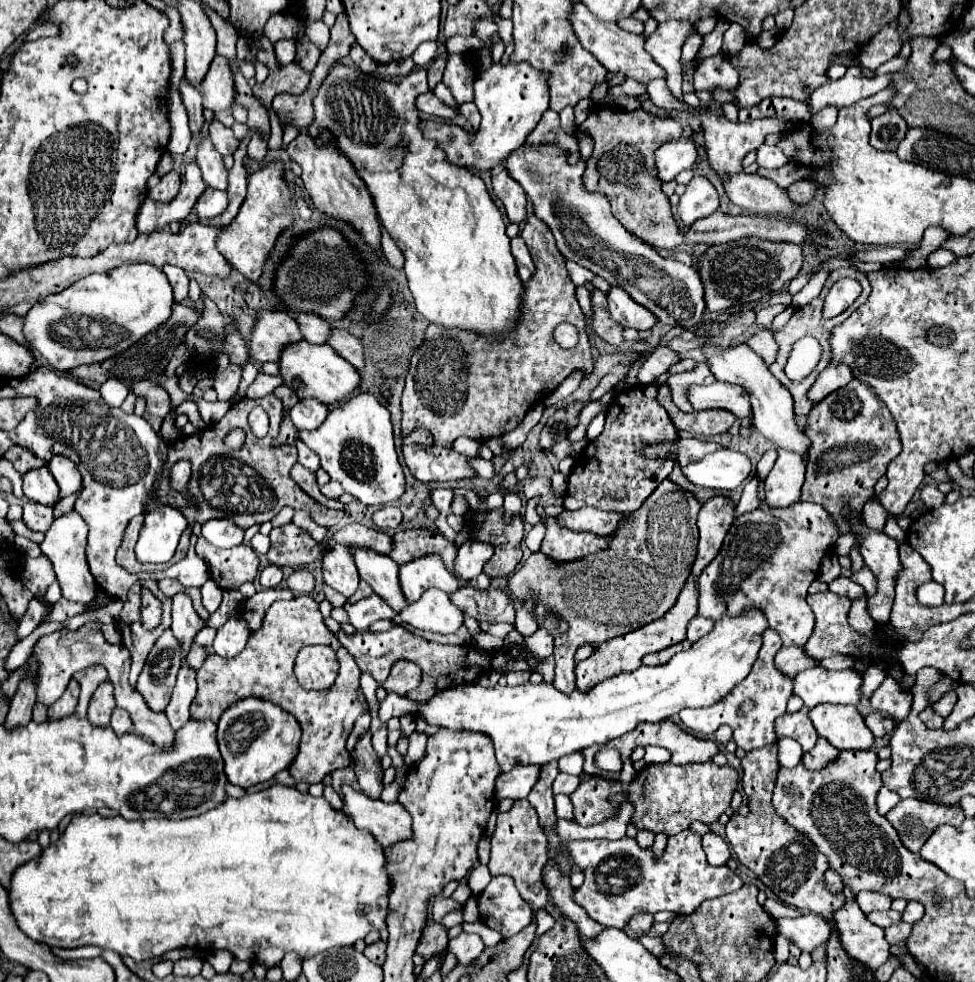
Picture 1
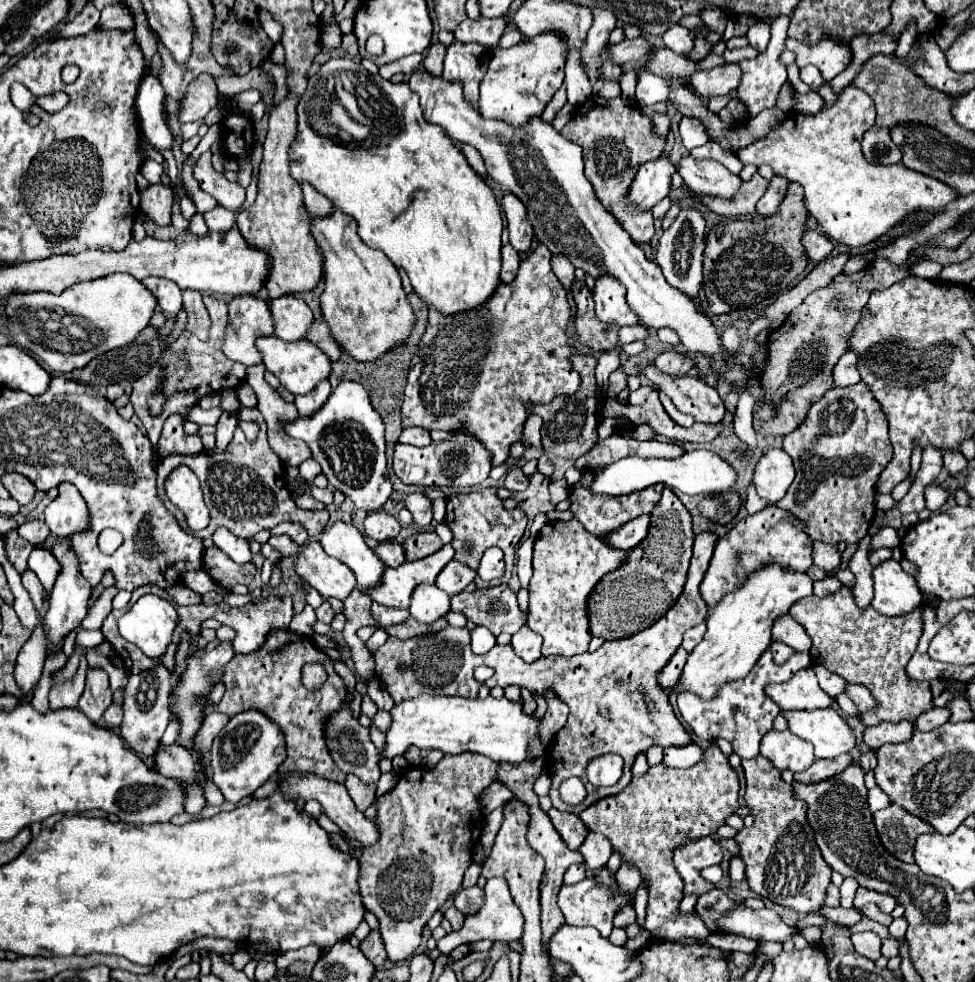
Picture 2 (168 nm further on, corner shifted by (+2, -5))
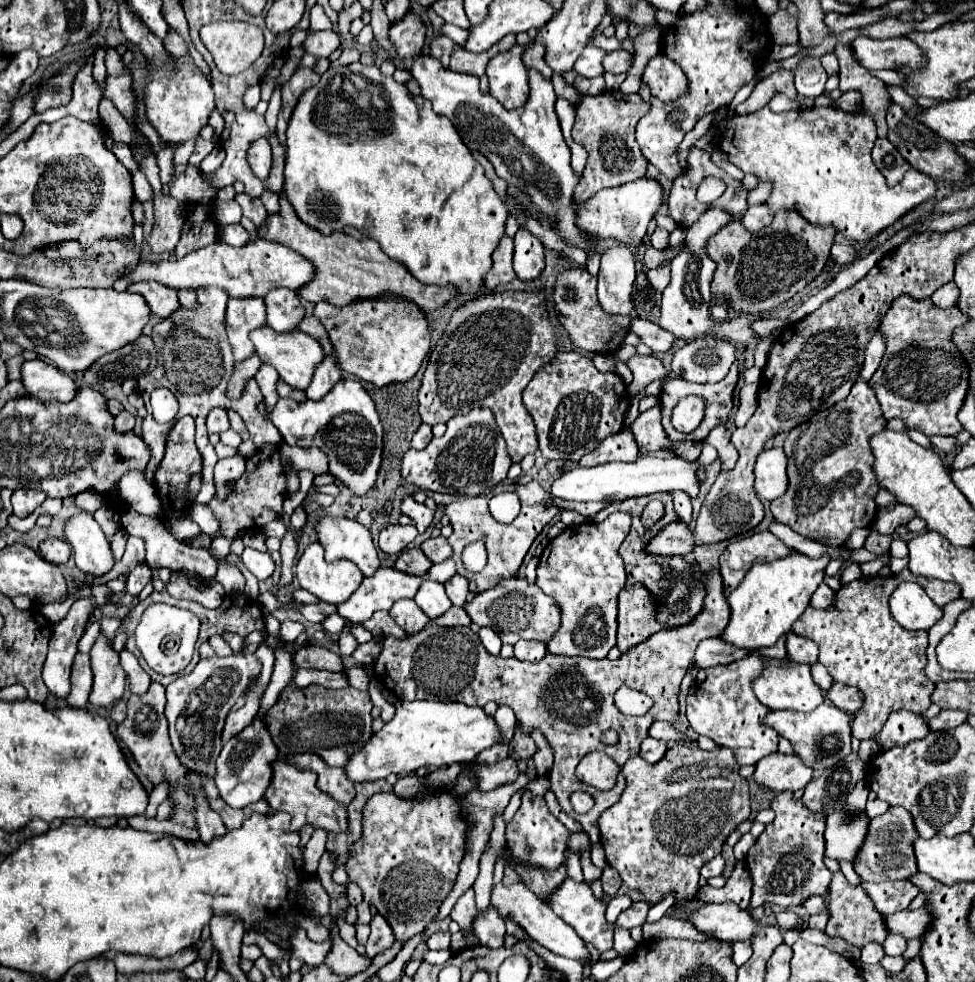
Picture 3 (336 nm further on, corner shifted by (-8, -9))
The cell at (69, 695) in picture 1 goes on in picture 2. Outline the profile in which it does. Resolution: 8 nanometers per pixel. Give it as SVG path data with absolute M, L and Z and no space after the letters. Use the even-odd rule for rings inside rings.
M85 657L81 659L79 671L75 673L73 679L61 683L61 685L53 685L51 693L49 693L49 707L55 709L75 709L77 701L85 689L85 671L87 671L87 661Z

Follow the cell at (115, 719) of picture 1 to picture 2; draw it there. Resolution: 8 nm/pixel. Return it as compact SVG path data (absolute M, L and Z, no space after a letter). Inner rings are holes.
M113 703L105 713L103 713L103 719L105 719L105 723L107 723L107 727L119 727L121 725L121 719L123 719L123 709L121 709L121 705L117 705L117 703Z

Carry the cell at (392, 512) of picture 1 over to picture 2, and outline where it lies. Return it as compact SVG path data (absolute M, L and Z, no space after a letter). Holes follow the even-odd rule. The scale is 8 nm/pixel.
M375 511L365 519L365 535L373 537L379 543L395 539L399 531L401 531L401 523L385 511Z

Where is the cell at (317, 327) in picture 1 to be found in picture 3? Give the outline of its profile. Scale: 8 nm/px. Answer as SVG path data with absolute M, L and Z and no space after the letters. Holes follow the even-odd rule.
M277 287L275 291L269 291L265 297L267 307L267 325L275 331L291 331L299 325L299 321L305 315L305 309L297 297L295 291L289 291L285 287Z

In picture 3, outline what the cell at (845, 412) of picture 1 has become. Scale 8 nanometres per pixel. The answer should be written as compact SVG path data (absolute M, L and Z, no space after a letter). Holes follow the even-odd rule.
M857 381L851 393L847 395L847 399L839 401L835 407L829 407L827 411L821 411L819 415L811 417L807 423L793 427L787 433L785 443L783 443L783 449L787 455L789 485L787 485L785 495L771 501L773 519L783 525L789 525L795 533L803 537L823 539L831 547L841 547L853 529L869 527L877 515L873 497L879 491L875 475L871 473L875 457L869 449L869 437L873 433L883 431L885 423L887 421L881 413L881 407L879 407L879 401L873 389L865 381Z

